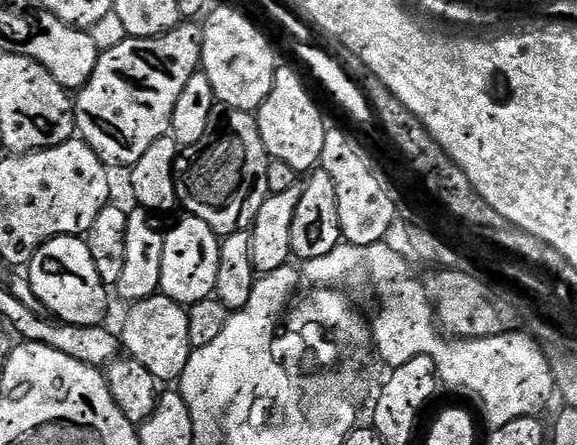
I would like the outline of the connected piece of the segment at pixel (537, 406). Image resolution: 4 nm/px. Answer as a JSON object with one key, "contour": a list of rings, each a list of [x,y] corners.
{"contour":[[[342,242],[334,250],[330,250],[330,254],[322,254],[322,258],[310,258],[303,261],[302,276],[307,283],[309,280],[312,286],[337,290],[347,289],[349,293],[364,288],[366,295],[376,295],[376,304],[380,309],[377,310],[376,317],[370,320],[370,340],[371,343],[376,343],[376,352],[380,355],[381,362],[388,364],[389,369],[393,369],[402,366],[402,362],[410,362],[410,358],[418,358],[419,356],[430,358],[434,362],[439,383],[443,387],[445,384],[448,388],[469,392],[470,395],[477,396],[484,403],[484,420],[488,423],[489,429],[506,426],[506,422],[514,422],[514,418],[539,417],[540,411],[551,402],[552,396],[554,400],[556,387],[548,359],[544,357],[543,348],[529,333],[527,336],[524,330],[507,332],[501,336],[491,336],[490,338],[474,338],[473,340],[449,338],[442,334],[436,323],[428,292],[419,279],[417,281],[411,280],[412,268],[408,265],[409,257],[405,256],[400,252],[395,252],[388,242],[371,244],[370,246],[354,246]]]}

